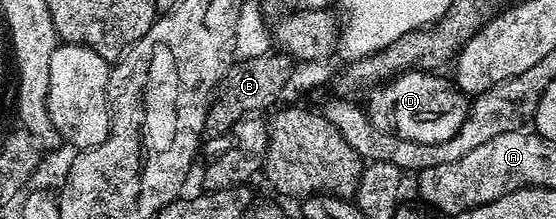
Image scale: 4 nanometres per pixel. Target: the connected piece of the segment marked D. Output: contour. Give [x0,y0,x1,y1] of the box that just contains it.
[367,69,470,145]

